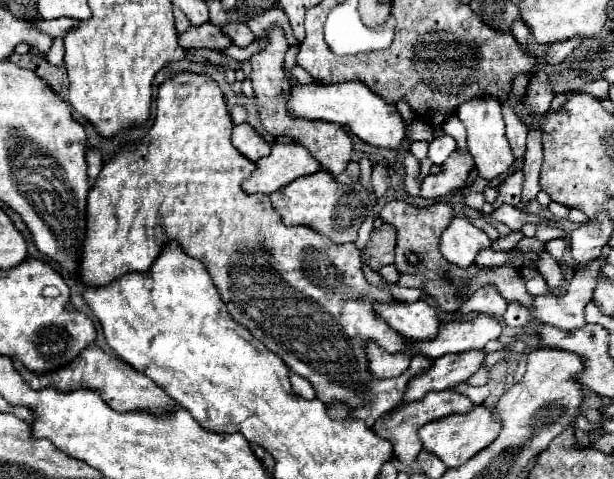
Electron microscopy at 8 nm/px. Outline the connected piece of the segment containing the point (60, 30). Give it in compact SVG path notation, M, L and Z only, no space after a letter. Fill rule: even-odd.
M38 19L38 25L34 25L40 33L46 33L50 37L64 37L70 29L74 29L76 21L74 19L54 19L54 21L44 21L44 19Z

